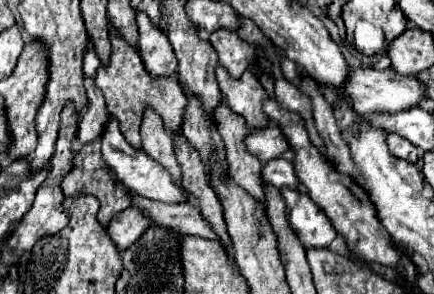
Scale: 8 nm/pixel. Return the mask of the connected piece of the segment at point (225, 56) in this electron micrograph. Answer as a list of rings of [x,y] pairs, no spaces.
[[[217,30],[215,34],[211,34],[209,42],[219,56],[219,64],[225,66],[225,70],[233,78],[239,78],[247,70],[247,64],[257,56],[251,44],[243,42],[235,32],[229,30]]]

